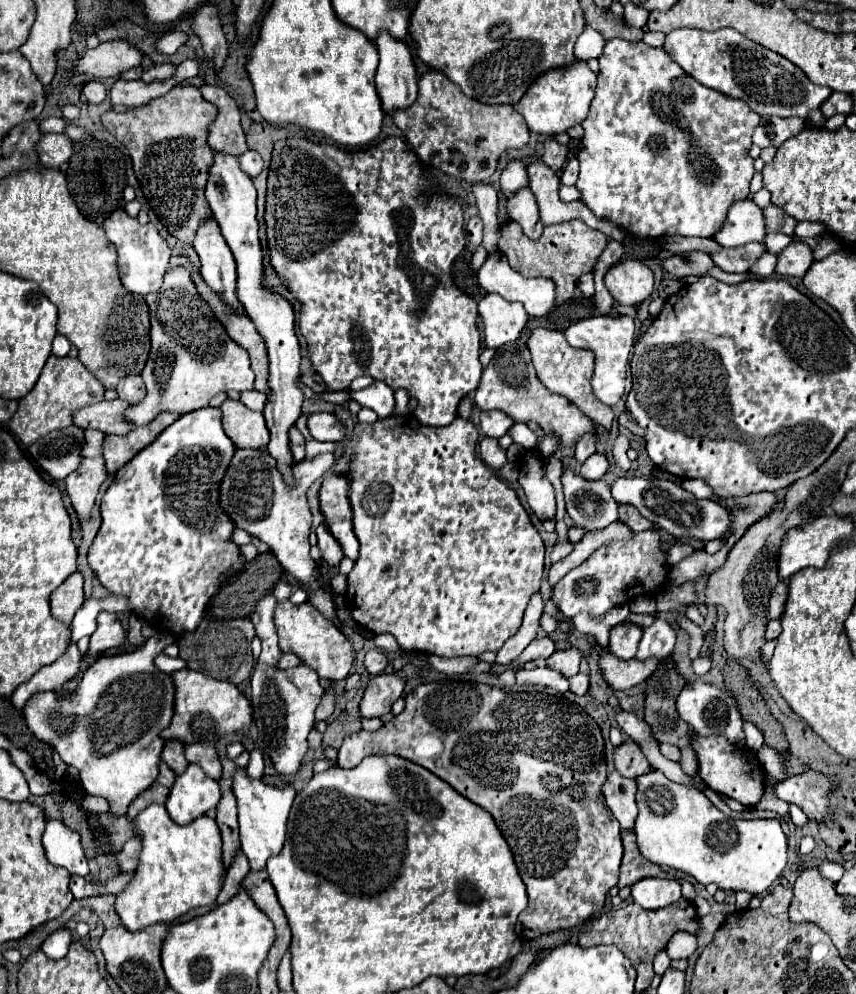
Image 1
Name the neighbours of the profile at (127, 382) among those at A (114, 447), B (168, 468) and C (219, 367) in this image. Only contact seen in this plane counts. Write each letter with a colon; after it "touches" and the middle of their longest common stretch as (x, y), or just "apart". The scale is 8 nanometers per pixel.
A: apart
B: apart
C: touches (145, 392)

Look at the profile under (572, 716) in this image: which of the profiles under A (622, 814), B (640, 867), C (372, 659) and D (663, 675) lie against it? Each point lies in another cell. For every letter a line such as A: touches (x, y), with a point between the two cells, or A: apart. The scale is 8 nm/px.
A: touches (607, 805)
B: touches (621, 857)
C: apart
D: apart

